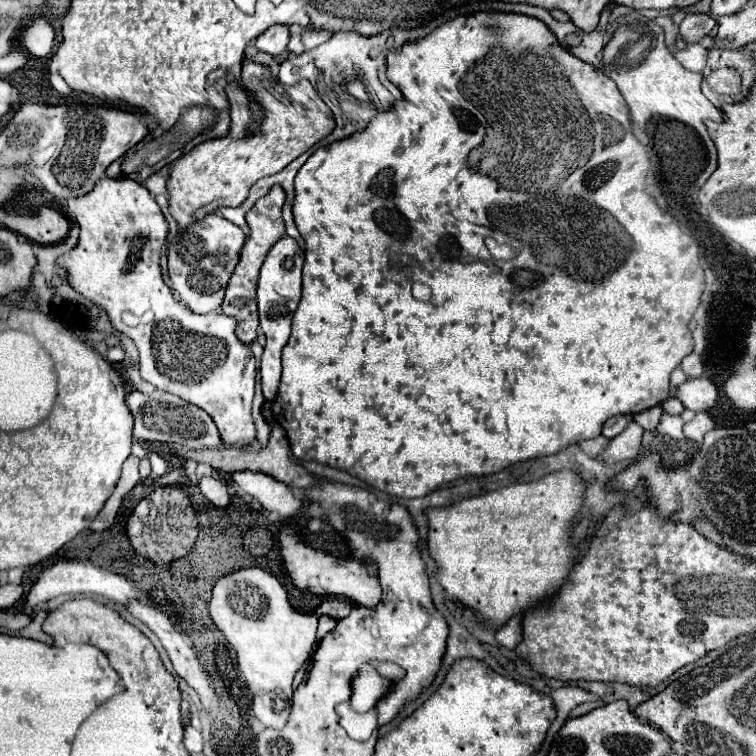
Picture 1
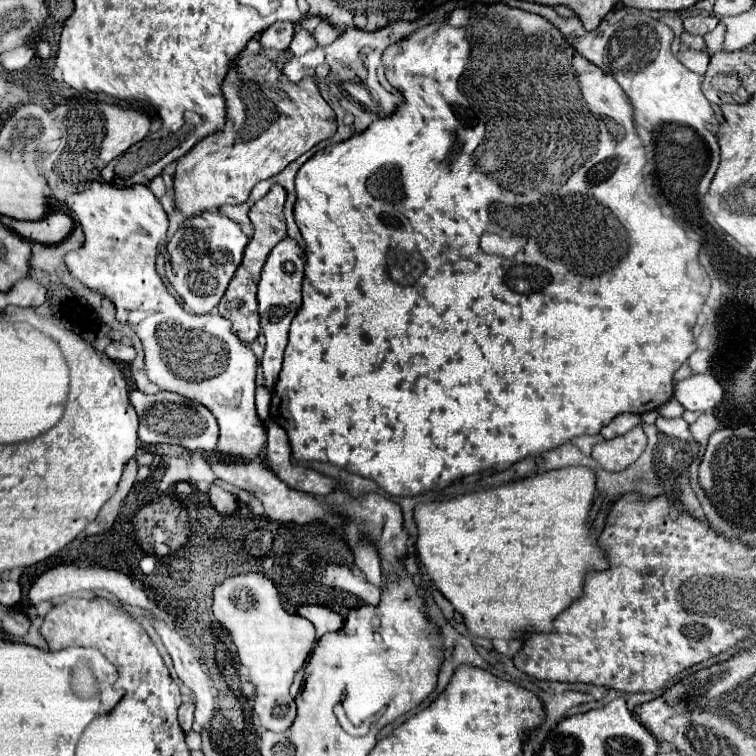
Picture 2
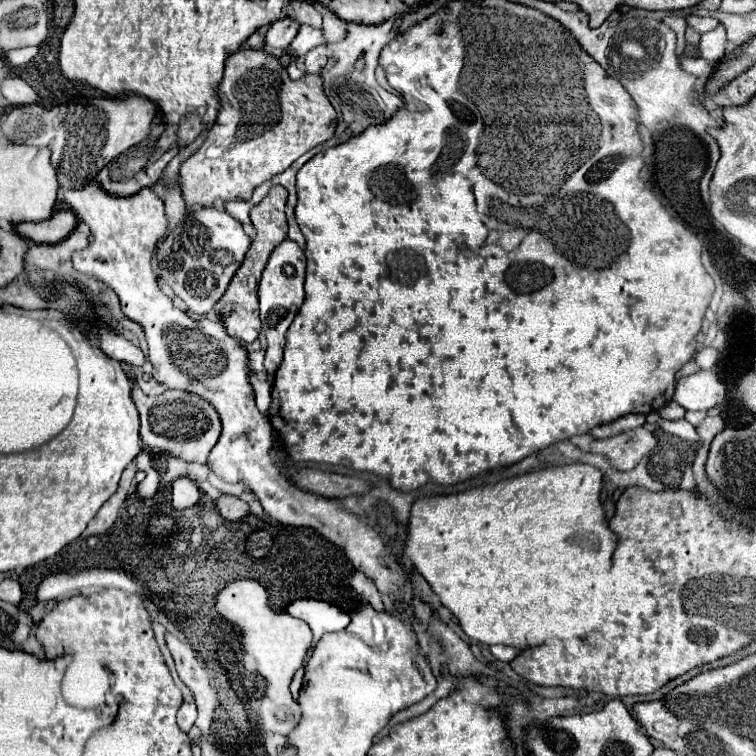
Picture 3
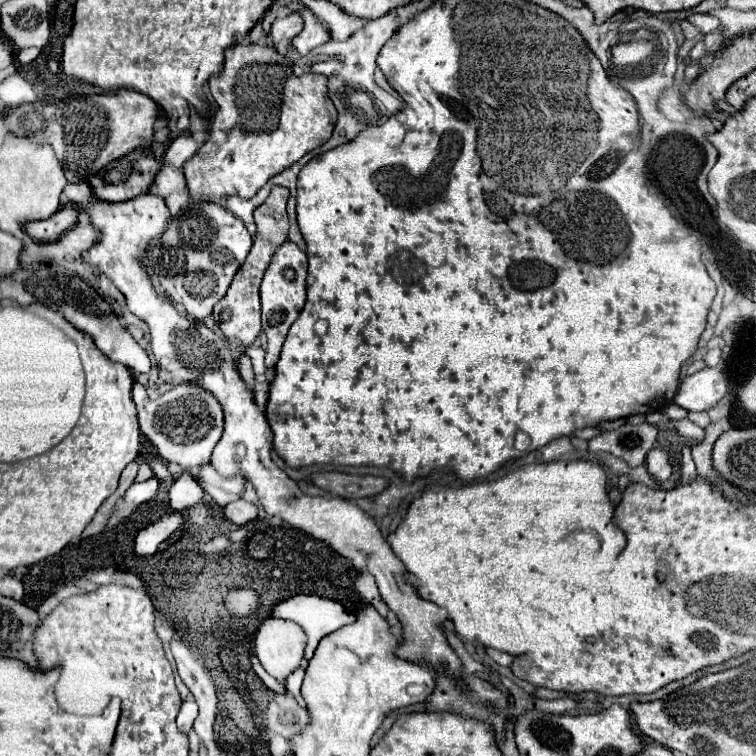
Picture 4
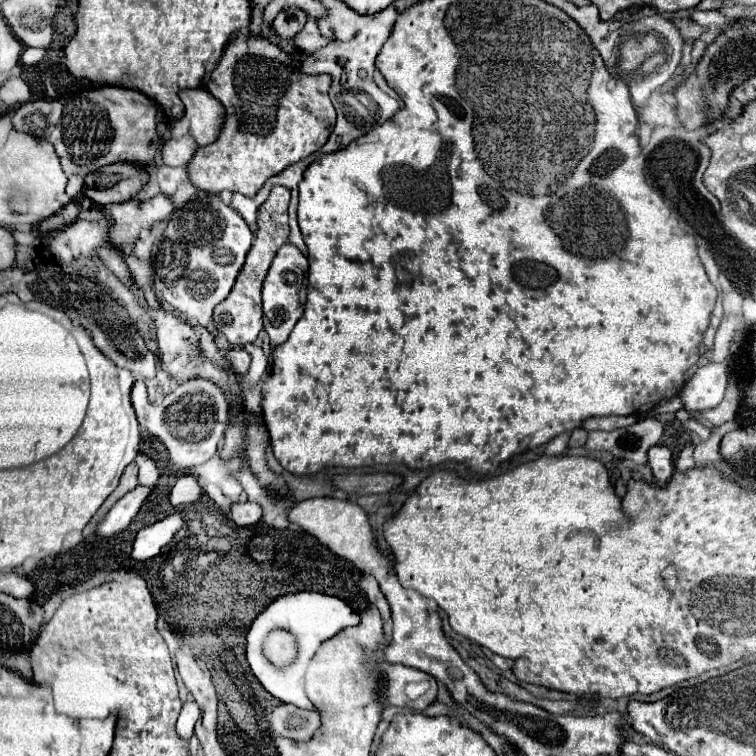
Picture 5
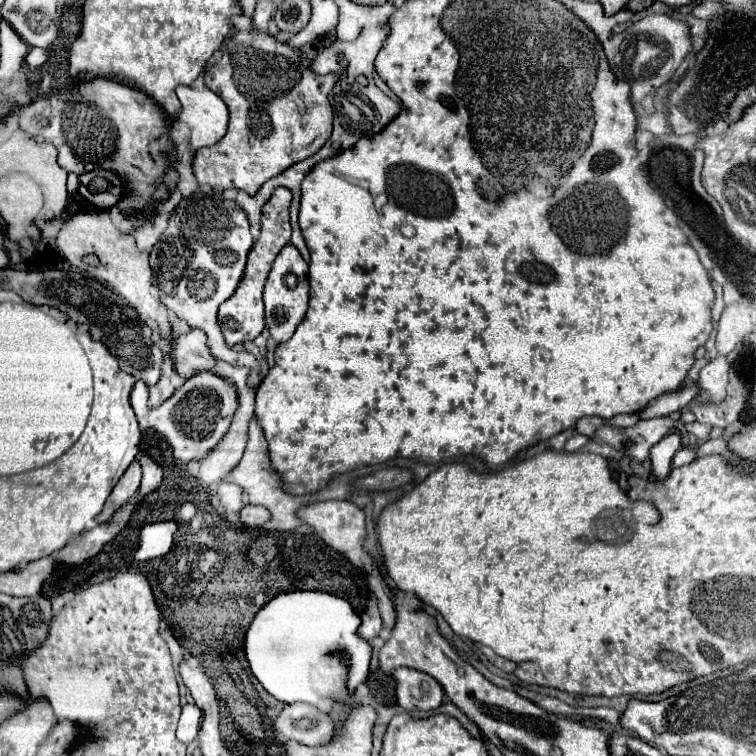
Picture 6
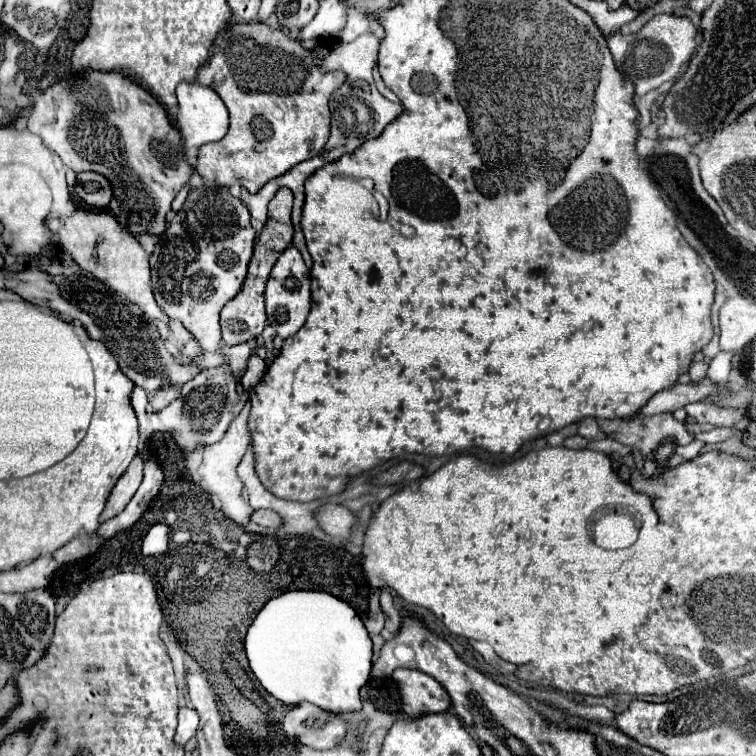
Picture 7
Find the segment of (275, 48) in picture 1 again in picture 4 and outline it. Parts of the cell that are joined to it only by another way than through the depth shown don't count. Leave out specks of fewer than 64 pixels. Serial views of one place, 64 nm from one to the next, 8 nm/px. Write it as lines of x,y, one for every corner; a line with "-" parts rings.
288,14
284,18
276,18
270,30
272,46
278,46
282,40
292,40
302,30
302,18
298,14

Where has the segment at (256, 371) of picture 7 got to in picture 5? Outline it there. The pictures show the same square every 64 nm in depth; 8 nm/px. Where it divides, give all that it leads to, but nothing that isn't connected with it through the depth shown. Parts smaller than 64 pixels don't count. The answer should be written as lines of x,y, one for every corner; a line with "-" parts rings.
204,196
174,210
160,242
152,248
152,266
156,270
154,288
174,310
186,316
188,322
206,326
214,334
220,352
238,374
248,374
250,354
242,348
228,348
226,338
220,336
212,324
212,310
230,294
250,246
252,232
242,216
226,206
218,196

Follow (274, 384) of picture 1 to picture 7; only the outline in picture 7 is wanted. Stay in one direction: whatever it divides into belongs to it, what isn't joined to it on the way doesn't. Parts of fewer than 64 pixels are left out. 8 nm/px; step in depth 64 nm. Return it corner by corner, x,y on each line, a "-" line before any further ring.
288,246
280,258
276,260
270,278
266,282
266,314
268,314
268,324
276,330
280,338
290,338
302,328
308,312
310,312
310,272
300,256
300,252
294,246

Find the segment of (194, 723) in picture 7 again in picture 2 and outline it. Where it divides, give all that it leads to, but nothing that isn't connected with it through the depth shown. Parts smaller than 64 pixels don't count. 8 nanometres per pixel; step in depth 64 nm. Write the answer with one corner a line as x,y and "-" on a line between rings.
182,704
178,710
178,722
184,732
192,728
192,720
194,720
194,704

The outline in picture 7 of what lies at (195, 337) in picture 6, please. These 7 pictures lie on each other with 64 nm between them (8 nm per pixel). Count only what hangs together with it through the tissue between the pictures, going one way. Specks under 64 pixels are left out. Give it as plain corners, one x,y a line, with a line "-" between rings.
190,338
186,342
186,346
182,348
182,356
180,356
182,364
192,364
194,358
198,358
198,356
202,356
202,348
200,348
200,344
194,338

